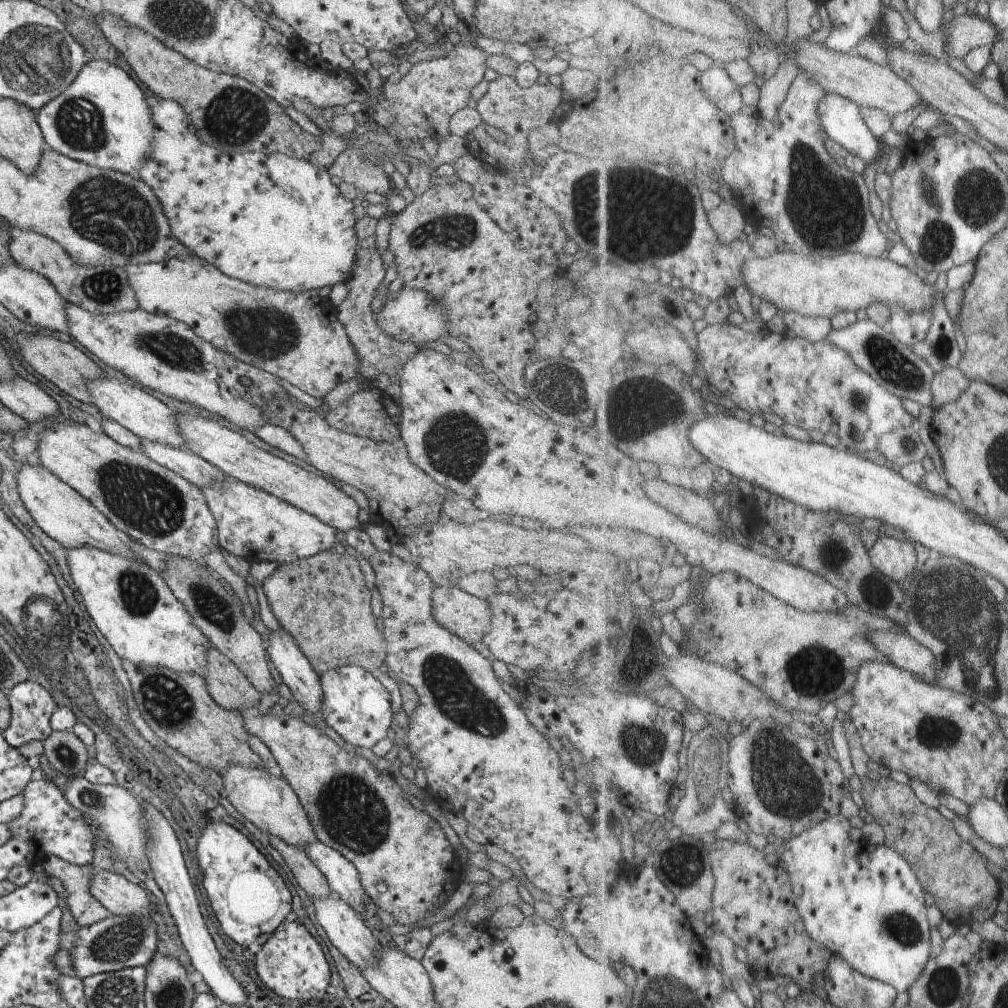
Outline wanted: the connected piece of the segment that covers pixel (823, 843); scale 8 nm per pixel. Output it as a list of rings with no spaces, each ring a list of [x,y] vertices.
[[[843,815],[834,816],[790,840],[784,860],[794,876],[798,906],[812,936],[835,953],[842,954],[856,970],[910,993],[924,976],[934,950],[927,886],[911,861],[888,844],[868,846],[854,831],[852,820]]]

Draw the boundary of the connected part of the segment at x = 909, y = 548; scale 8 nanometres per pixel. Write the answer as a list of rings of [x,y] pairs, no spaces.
[[[881,535],[872,547],[871,553],[874,564],[884,574],[902,583],[918,568],[918,548],[912,540],[898,540],[898,538]]]

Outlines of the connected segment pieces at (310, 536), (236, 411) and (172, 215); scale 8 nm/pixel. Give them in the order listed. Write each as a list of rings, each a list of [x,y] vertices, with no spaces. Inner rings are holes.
[[[227,476],[224,484],[214,482],[214,486],[206,486],[201,492],[217,520],[219,549],[242,556],[248,562],[297,562],[299,558],[308,558],[338,546],[333,526],[245,482]]]
[[[66,302],[65,306],[70,335],[104,364],[142,386],[208,410],[239,428],[255,433],[268,424],[265,409],[278,398],[290,400],[292,406],[298,402],[280,384],[279,377],[212,346],[182,321],[140,308],[120,314],[92,314],[76,304]]]
[[[155,98],[151,110],[154,138],[140,179],[160,200],[172,234],[196,257],[213,264],[221,273],[259,287],[304,292],[346,284],[357,259],[357,217],[352,201],[340,193],[326,169],[317,169],[309,160],[279,152],[244,152],[238,154],[238,162],[232,162],[230,154],[198,138],[196,126],[177,102]]]

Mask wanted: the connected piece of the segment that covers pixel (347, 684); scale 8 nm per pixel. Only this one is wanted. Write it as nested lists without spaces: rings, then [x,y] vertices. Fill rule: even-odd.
[[[342,665],[320,675],[322,712],[327,726],[331,726],[348,744],[371,749],[388,736],[394,714],[390,693],[371,671],[359,665]]]

